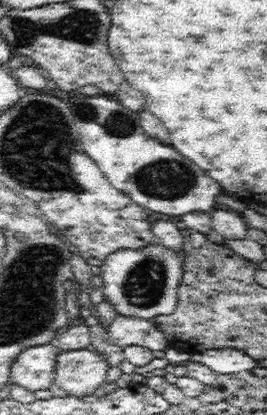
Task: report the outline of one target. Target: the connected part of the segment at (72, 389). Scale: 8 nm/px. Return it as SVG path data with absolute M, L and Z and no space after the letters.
M92 348L62 351L55 363L52 390L55 394L89 396L106 383L109 368L105 356Z

